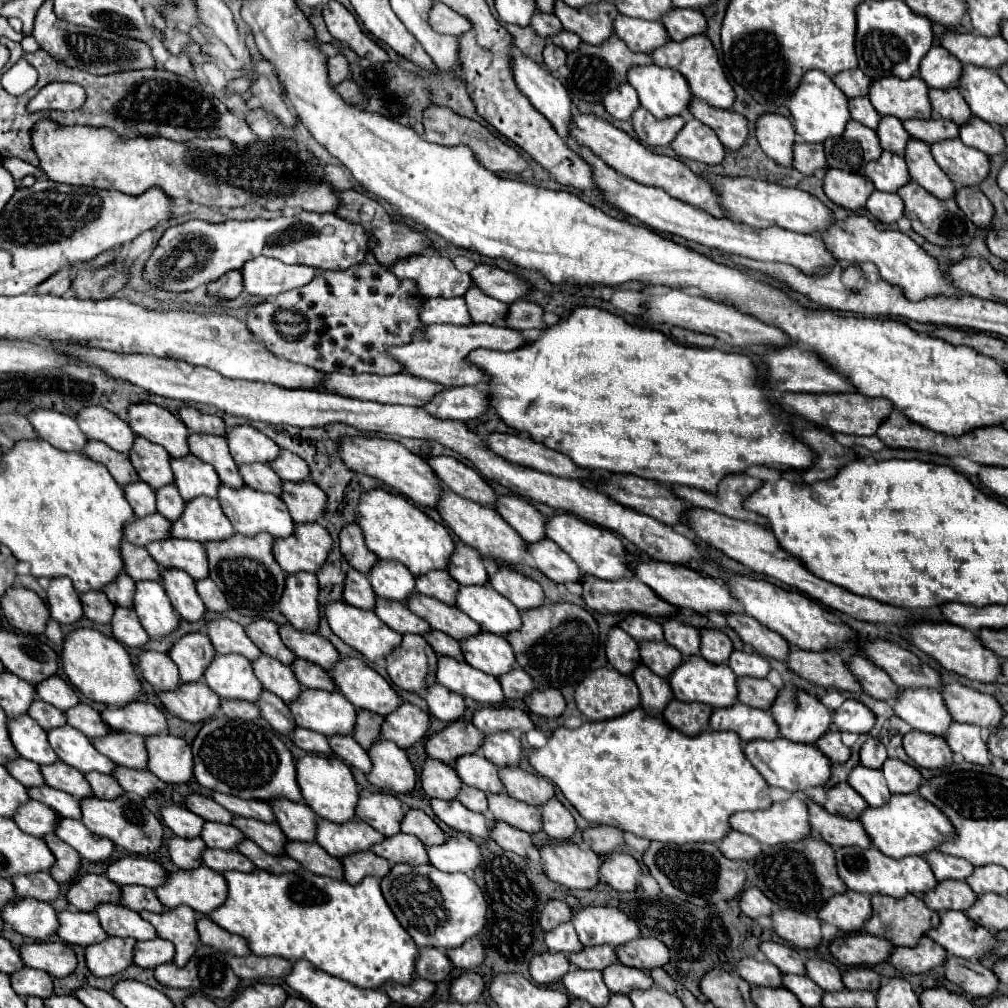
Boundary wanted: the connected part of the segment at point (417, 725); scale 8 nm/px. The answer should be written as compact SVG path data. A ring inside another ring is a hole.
M402 703L396 711L386 715L382 725L382 739L394 741L398 747L408 749L422 743L430 731L430 715L412 703Z

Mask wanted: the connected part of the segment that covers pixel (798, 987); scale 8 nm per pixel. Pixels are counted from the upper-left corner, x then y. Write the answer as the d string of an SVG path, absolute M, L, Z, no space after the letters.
M784 975L786 989L790 989L804 1007L818 1007L822 1005L822 987L818 987L810 977L802 975Z

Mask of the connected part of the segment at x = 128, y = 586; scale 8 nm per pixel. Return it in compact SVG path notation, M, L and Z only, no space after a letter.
M122 573L116 581L106 585L104 593L116 607L132 607L134 603L134 579L130 579L126 573Z

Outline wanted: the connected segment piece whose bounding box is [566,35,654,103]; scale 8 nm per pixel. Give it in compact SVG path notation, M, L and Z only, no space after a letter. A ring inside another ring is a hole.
M612 35L608 41L604 41L602 45L588 45L582 43L578 47L578 51L568 55L568 63L566 67L570 69L568 75L568 91L582 99L582 101L602 101L606 97L606 91L612 91L614 87L620 87L622 83L626 83L626 75L630 71L630 67L636 65L652 65L652 57L646 53L634 53L626 47L626 43L622 43L622 39L618 39L616 35Z

